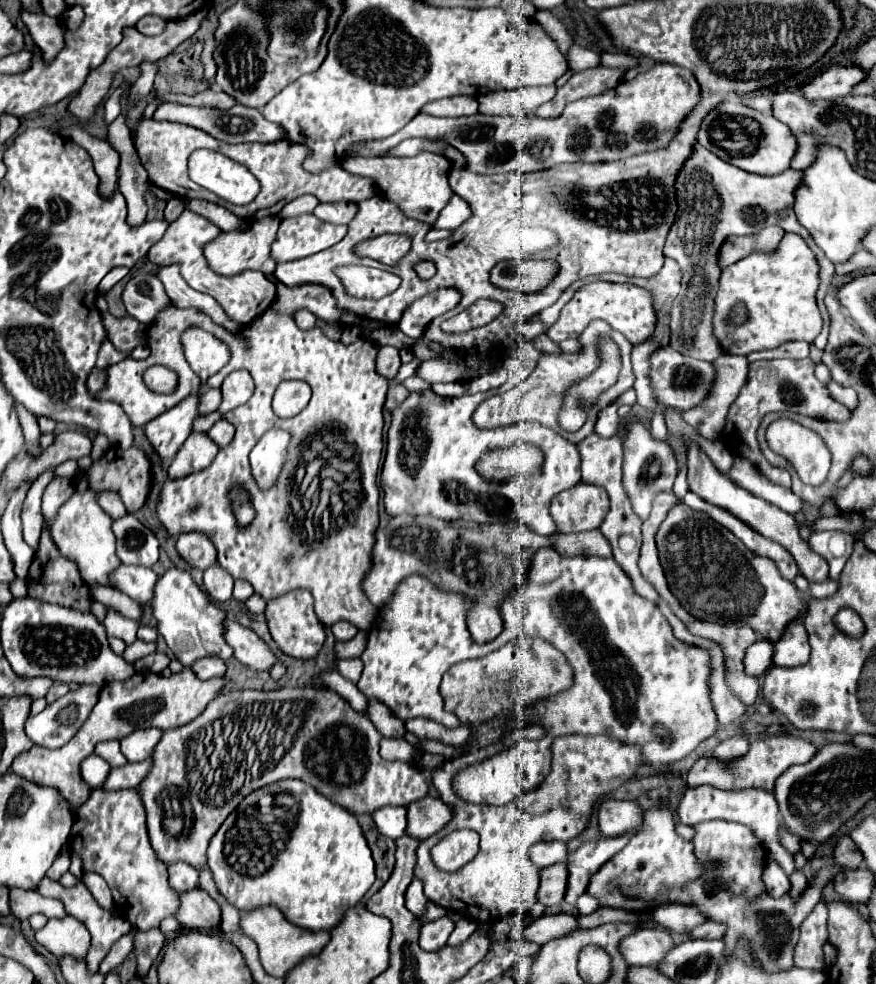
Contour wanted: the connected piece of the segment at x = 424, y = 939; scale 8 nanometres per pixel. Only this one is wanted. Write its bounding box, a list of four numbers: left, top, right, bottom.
[419,916,455,950]

